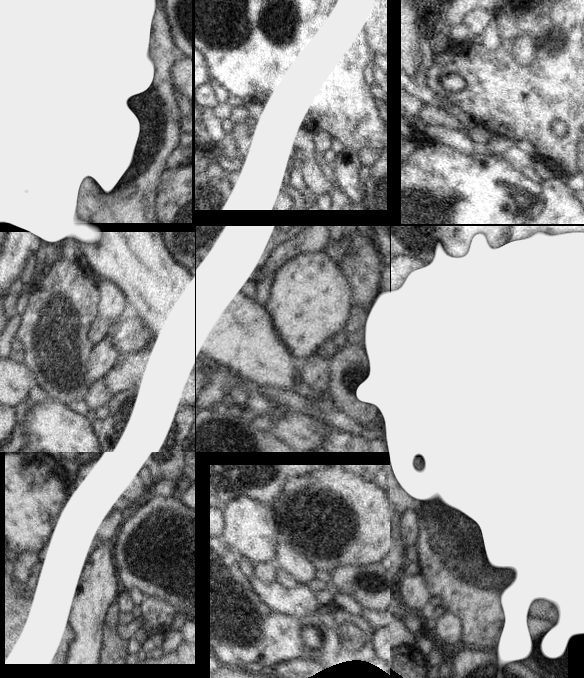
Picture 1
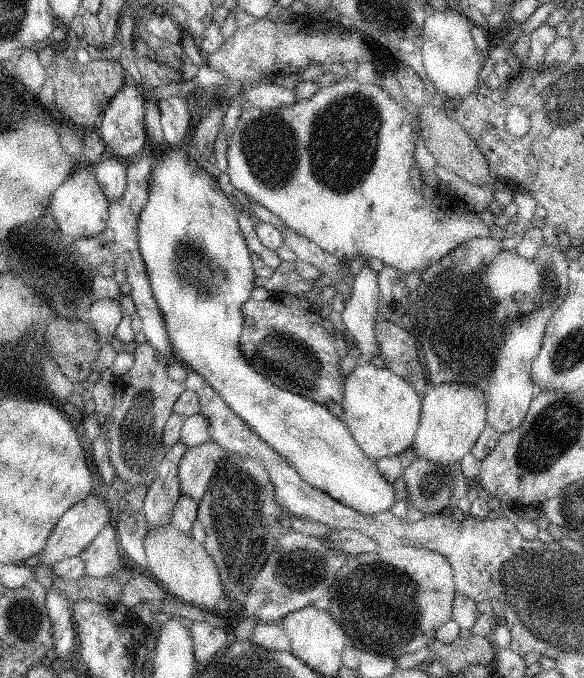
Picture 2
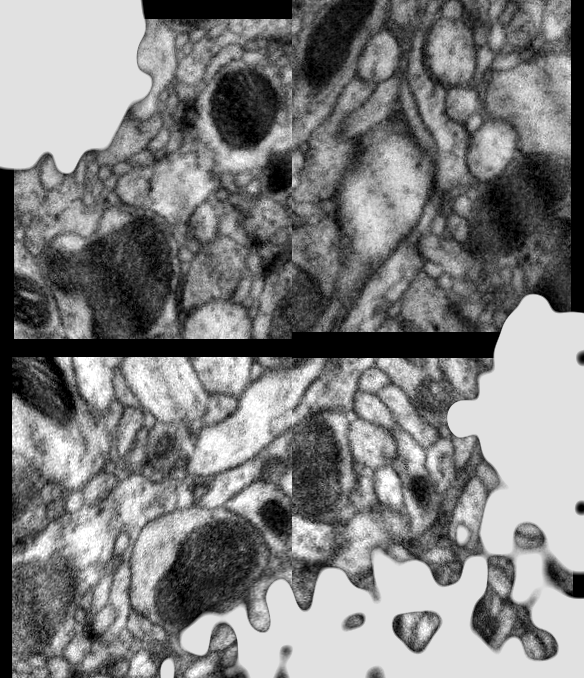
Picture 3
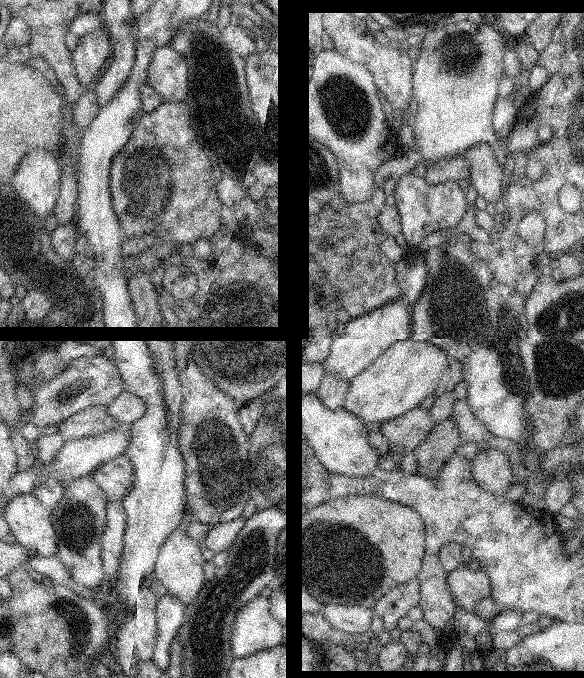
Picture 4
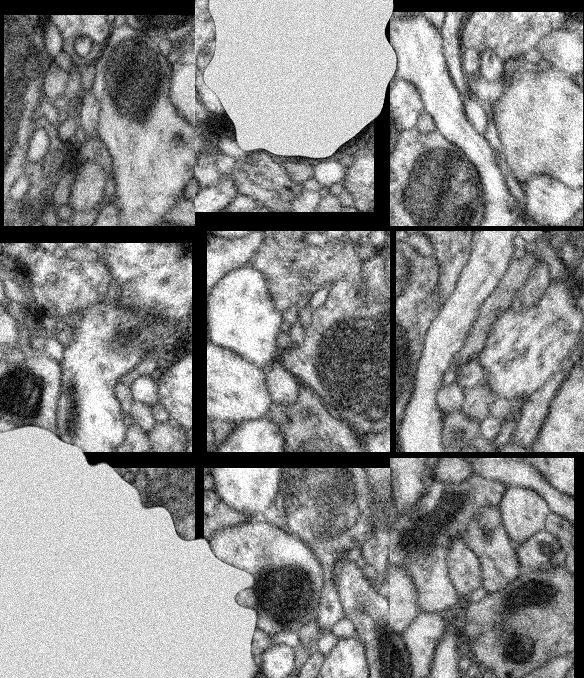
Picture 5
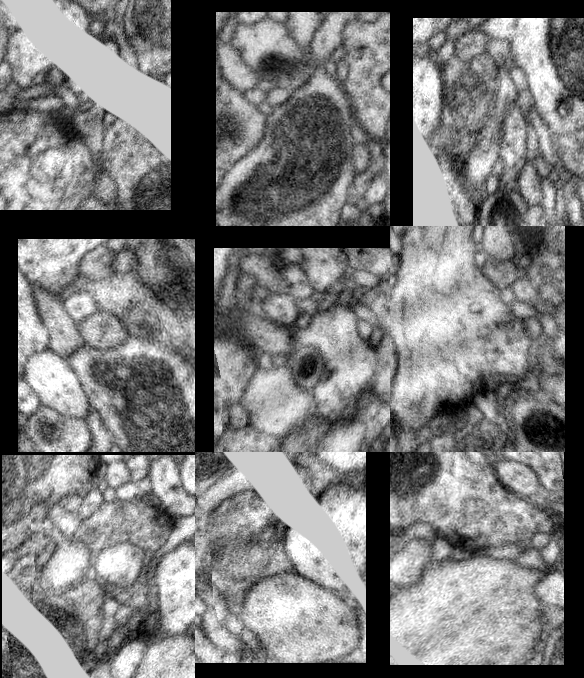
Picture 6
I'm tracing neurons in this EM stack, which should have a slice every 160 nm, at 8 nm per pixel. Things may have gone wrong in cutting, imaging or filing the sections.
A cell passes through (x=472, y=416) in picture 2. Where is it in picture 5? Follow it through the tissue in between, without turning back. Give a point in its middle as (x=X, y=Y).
(x=218, y=384)

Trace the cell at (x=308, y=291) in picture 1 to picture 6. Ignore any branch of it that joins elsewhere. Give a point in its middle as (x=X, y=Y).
(x=185, y=587)

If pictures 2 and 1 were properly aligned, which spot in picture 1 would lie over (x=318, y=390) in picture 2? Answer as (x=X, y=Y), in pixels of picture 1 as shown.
(x=261, y=279)

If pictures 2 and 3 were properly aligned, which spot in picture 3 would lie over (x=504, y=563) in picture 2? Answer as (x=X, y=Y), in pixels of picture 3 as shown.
(x=89, y=552)

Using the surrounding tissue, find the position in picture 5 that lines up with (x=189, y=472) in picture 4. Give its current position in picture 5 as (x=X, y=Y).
(x=390, y=494)

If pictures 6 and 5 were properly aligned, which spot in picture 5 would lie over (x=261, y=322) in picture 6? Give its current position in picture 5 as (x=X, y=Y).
(x=396, y=40)

